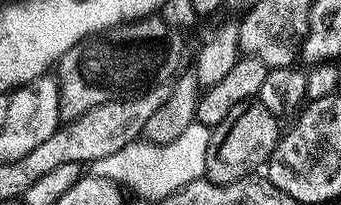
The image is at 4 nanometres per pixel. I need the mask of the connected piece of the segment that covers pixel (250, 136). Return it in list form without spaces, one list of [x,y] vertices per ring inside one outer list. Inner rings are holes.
[[[257,98],[240,102],[240,106],[232,106],[232,110],[225,116],[224,122],[220,122],[216,127],[210,129],[210,141],[208,142],[207,164],[205,179],[211,180],[213,184],[231,184],[237,180],[247,179],[251,174],[263,167],[269,161],[270,155],[273,154],[274,148],[280,139],[279,117],[268,110]]]

